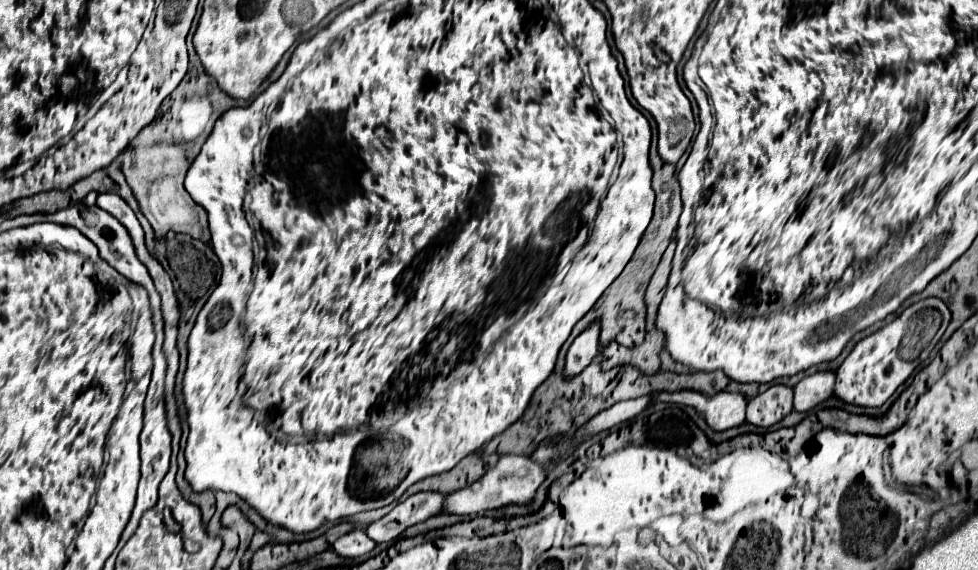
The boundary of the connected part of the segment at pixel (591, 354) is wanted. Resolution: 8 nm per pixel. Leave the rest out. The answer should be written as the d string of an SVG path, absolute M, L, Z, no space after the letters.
M588 326L582 330L582 334L576 336L572 342L568 356L566 356L566 376L578 374L582 368L586 368L598 354L598 338L596 338L596 326Z

